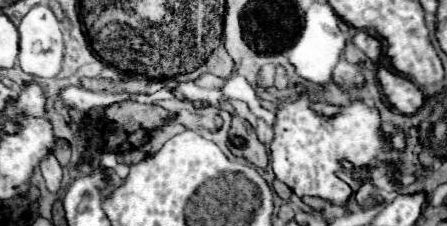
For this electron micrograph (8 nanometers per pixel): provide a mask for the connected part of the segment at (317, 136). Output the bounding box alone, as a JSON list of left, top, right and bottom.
[270,84,406,206]

